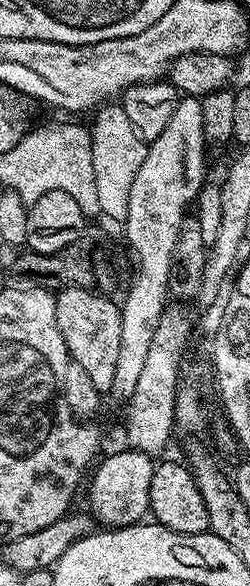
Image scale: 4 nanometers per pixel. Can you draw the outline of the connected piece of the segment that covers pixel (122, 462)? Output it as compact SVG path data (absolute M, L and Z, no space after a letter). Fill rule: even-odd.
M128 447L122 449L122 453L113 453L105 458L102 456L101 466L99 461L92 470L91 480L88 482L90 485L87 509L94 522L101 527L122 529L128 525L138 524L144 518L141 516L149 513L154 458L150 454L140 453L138 449Z

